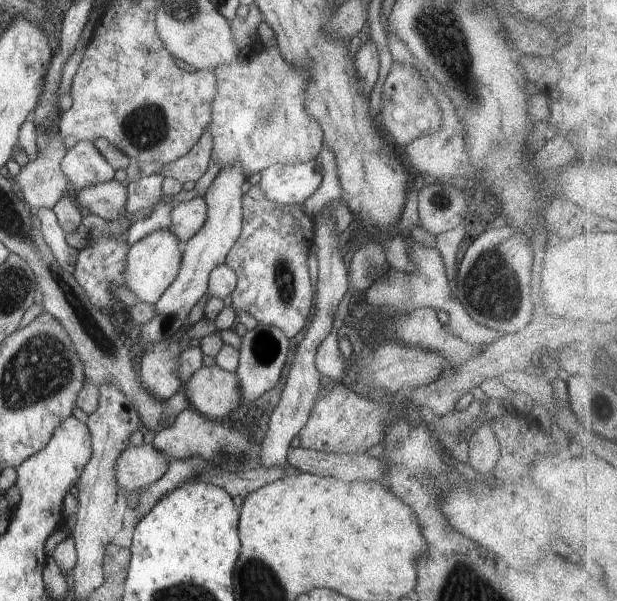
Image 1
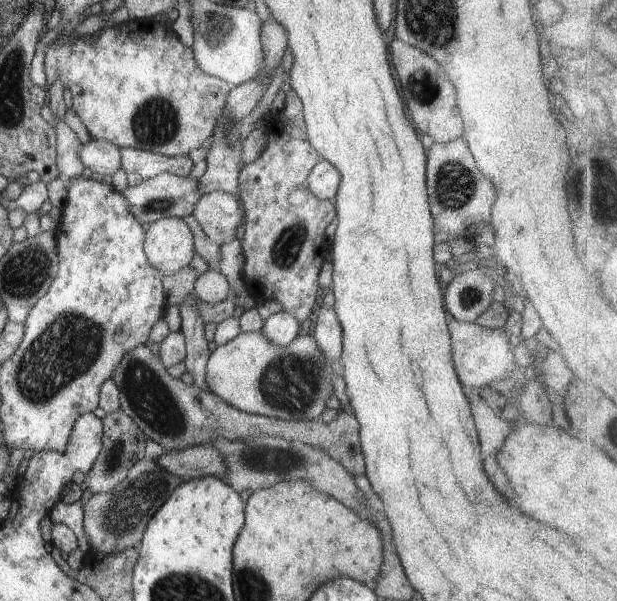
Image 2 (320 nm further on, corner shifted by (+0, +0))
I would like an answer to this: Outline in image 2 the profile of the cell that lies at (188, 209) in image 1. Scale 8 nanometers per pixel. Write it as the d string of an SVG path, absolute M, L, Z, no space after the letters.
M212 191L201 195L195 202L189 220L196 222L207 238L221 247L236 238L237 226L244 221L243 213L233 196Z

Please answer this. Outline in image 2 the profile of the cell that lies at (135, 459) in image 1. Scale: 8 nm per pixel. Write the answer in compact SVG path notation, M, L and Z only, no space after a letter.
M211 444L193 445L178 451L163 452L156 463L183 481L211 475L224 478L228 470L224 456Z

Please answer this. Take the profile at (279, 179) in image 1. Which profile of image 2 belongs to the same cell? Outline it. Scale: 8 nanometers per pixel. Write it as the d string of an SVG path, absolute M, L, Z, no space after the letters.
M319 159L316 164L313 164L311 170L307 172L307 178L305 178L307 190L319 200L333 201L338 183L339 172L324 159Z

